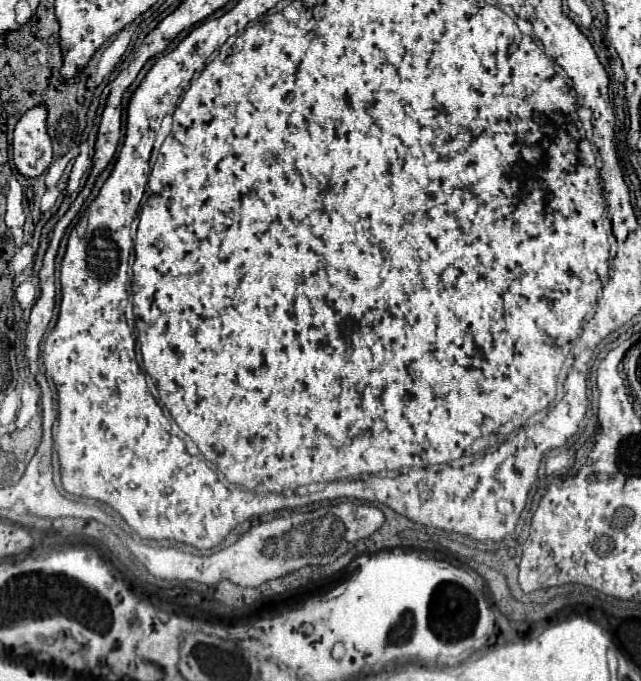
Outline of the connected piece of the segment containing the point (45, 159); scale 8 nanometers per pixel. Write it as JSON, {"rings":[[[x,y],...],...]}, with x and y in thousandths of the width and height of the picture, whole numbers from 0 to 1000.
{"rings":[[[55,156],[42,162],[20,191],[20,238],[33,258],[64,258],[83,229],[80,206],[73,197],[73,156]]]}

